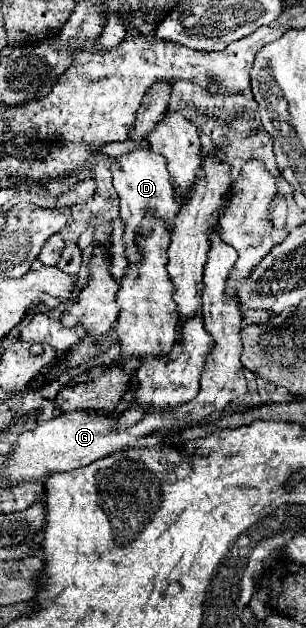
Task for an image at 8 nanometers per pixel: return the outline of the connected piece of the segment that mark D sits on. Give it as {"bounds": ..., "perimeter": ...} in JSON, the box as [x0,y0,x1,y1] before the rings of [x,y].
{"bounds":[111,148,181,264],"perimeter":[[[147,148],[135,150],[135,152],[127,154],[127,156],[113,158],[111,172],[113,172],[113,186],[115,186],[115,190],[119,194],[119,200],[121,200],[121,206],[119,206],[121,220],[125,222],[125,232],[123,232],[125,254],[127,254],[129,262],[141,264],[143,254],[137,248],[135,240],[139,236],[143,216],[149,214],[149,216],[165,222],[165,228],[171,232],[181,204],[175,198],[175,190],[173,190],[169,172],[167,172],[167,162],[165,162],[165,158],[161,158],[161,154],[155,154],[155,152],[147,150]]]}

